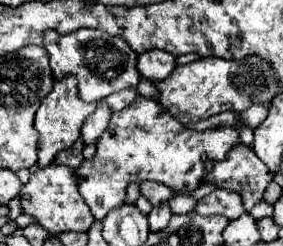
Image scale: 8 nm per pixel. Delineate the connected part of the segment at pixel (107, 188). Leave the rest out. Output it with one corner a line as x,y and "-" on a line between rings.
139,96
131,106
111,116
109,126
97,140
93,160
85,160
77,168
77,188
95,220
103,220
111,210
123,204
125,190
131,182
141,184
145,180
155,180
175,192
197,190
213,168
213,162
225,160
229,150
241,144
239,128
243,128
241,122
237,122
237,128
223,124
205,132
195,132
185,128
155,100

